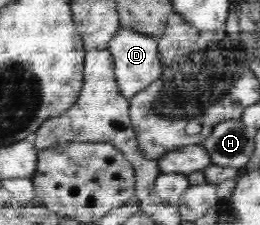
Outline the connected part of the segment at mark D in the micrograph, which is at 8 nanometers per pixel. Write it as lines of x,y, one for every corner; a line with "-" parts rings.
121,27
108,43
107,49
113,55
114,75
122,95
130,98
144,90
151,82
157,81
163,74
165,64
161,61
157,39
154,35

